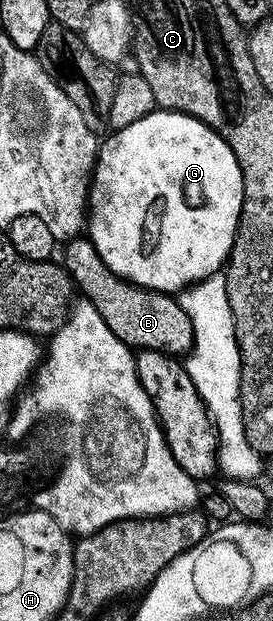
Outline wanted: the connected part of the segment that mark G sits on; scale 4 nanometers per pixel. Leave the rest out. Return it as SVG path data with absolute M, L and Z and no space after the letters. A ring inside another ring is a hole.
M164 109L152 111L147 117L127 125L127 129L113 131L110 136L106 143L104 140L100 144L97 166L93 169L87 200L87 238L95 245L99 257L103 257L107 268L113 270L118 277L136 283L140 287L166 293L180 292L186 287L193 286L200 279L206 279L208 275L218 274L224 268L229 258L229 251L233 248L233 238L241 216L241 170L239 161L227 145L227 141L223 141L223 137L219 137L207 125L203 125L203 121L178 111Z

